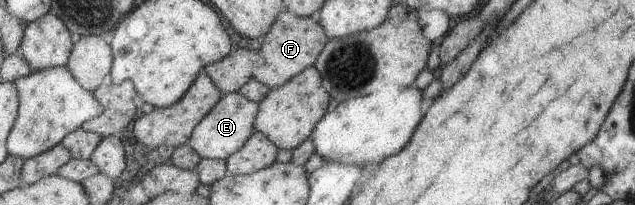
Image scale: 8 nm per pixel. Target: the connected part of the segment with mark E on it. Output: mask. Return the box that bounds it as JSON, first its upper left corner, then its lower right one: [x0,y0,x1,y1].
[187,91,258,160]

